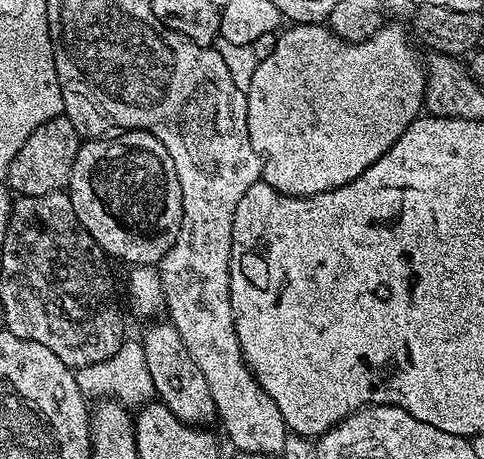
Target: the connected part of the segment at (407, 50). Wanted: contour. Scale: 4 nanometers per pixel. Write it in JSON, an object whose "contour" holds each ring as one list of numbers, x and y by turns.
{"contour":[[323,23,296,24,286,28,276,37,274,54,270,54,270,58,257,63,254,70,254,82,250,82,248,87,246,93,248,98,248,137,254,151,260,153,262,157,263,183,287,196,313,196,322,194,326,190,334,190,338,186,346,186,346,182,361,176,371,164,378,162,378,158,382,158,382,154,386,154,386,150,390,150,390,146,394,146,394,142,398,142,400,135,412,125,413,120,421,115,424,108,426,68,422,60,416,57,415,50,408,45,409,33,407,31,404,33,400,28,385,26,378,29,369,40,355,42,341,40,332,32,331,28]]}

